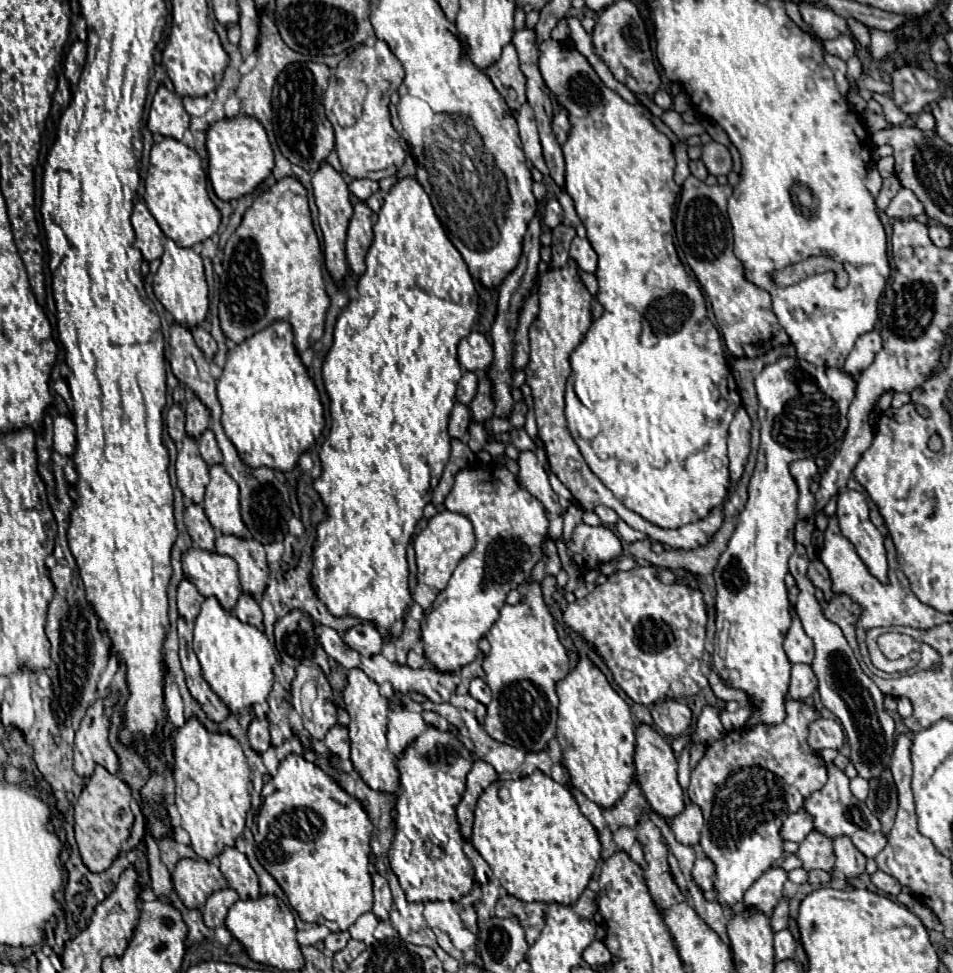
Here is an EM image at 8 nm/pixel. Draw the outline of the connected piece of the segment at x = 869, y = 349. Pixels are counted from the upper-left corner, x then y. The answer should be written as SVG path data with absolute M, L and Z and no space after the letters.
M873 329L869 333L865 333L863 337L859 337L853 351L849 353L843 371L849 373L851 377L857 377L863 369L867 369L873 363L873 357L875 357L875 353L879 349L881 349L881 333L879 333L879 329Z

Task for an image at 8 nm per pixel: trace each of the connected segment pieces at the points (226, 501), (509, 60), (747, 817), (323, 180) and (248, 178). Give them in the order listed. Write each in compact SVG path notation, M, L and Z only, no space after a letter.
M223 465L209 467L211 481L205 491L203 509L215 529L221 533L235 533L237 537L249 537L239 513L239 487L227 475Z
M513 43L503 47L501 57L485 69L489 79L493 81L495 89L501 93L501 97L507 101L507 105L517 111L525 97L525 77L519 69L519 59L517 59L517 49Z
M787 699L785 701L787 717L777 725L757 723L751 727L743 727L739 731L729 731L725 737L707 745L703 759L691 771L689 783L689 797L695 801L705 819L705 827L701 831L701 849L707 857L711 857L717 865L717 879L715 889L719 891L719 903L733 907L735 903L743 901L745 891L753 885L759 873L767 871L775 865L777 859L783 857L783 839L781 839L781 825L787 813L795 813L803 807L805 799L819 791L827 781L827 767L819 751L811 749L807 743L809 725L819 719L819 713L813 705L805 701Z
M327 161L319 165L319 169L311 177L313 185L313 197L315 205L319 207L319 227L323 231L323 251L325 251L325 265L327 271L335 281L343 281L347 273L347 259L345 259L345 237L347 237L347 225L353 215L353 205L349 199L349 189L339 171L335 171Z
M255 117L221 119L213 123L207 131L207 151L209 151L209 179L215 195L221 201L241 199L253 193L255 187L271 175L275 165L267 133Z

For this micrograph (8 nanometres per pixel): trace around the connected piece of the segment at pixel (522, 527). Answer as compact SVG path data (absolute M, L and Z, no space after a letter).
M501 465L459 471L455 475L455 485L445 499L445 507L469 517L477 545L461 559L449 585L437 593L421 631L425 657L441 673L459 671L477 659L479 639L497 621L507 593L523 585L535 563L545 557L543 543L549 527L543 503L521 489L513 473Z

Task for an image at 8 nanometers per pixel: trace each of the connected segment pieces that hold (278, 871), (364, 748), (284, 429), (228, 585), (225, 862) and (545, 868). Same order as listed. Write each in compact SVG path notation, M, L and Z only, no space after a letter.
M289 753L281 761L277 773L263 791L271 793L263 793L263 805L257 815L259 833L255 835L255 853L259 863L275 877L291 907L303 921L325 925L331 931L349 929L357 917L371 911L373 905L373 883L369 875L369 839L373 823L361 801L345 793L329 775L321 771L321 767L297 753Z
M361 669L347 671L347 685L343 691L345 709L351 717L349 735L351 735L351 761L353 767L359 771L363 781L375 791L395 793L399 787L399 773L395 767L395 757L387 749L387 715L389 715L389 701L379 693L379 685L371 681Z
M279 321L279 325L271 325L271 329L255 333L251 341L243 341L243 345L237 345L233 353L227 355L223 375L217 383L217 399L223 409L223 429L231 443L237 447L241 461L251 469L269 467L283 473L291 471L297 465L299 455L315 443L325 425L319 393L307 375L307 369L303 367L299 355L295 353L291 325L283 325L283 321Z
M189 547L181 561L185 577L191 577L191 583L195 583L201 595L217 597L225 609L235 605L235 597L241 593L241 583L237 577L237 565L229 555Z
M225 847L219 855L221 873L225 875L231 889L239 893L239 897L259 897L259 881L255 871L251 869L247 857L237 847Z
M543 771L515 781L493 781L477 801L471 843L491 867L493 877L521 901L573 905L601 857L597 831L579 811L571 791Z

